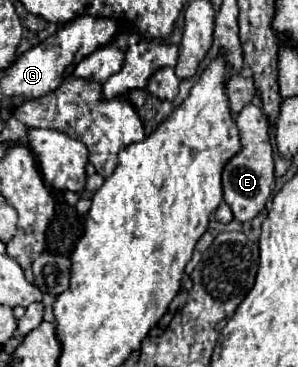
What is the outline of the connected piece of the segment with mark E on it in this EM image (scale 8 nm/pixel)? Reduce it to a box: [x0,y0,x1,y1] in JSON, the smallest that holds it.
[223,103,275,221]

